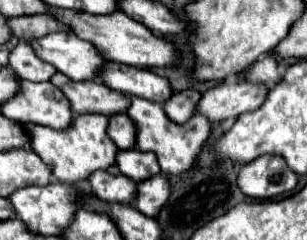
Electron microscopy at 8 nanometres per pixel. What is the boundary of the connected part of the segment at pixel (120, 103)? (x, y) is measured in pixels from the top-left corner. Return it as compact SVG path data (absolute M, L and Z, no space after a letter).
M56 73L50 81L68 95L74 115L102 113L110 117L124 113L130 107L130 99L126 95L116 93L100 81L72 81L64 73Z

